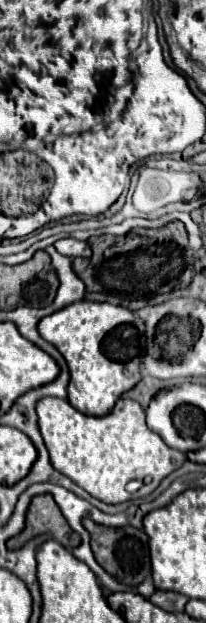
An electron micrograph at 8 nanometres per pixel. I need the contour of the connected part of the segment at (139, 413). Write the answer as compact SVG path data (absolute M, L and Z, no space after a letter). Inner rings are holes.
M44 397L36 403L36 415L52 467L104 503L124 503L132 499L126 491L126 483L132 479L152 477L152 493L158 483L186 459L184 453L164 445L164 441L146 427L144 409L132 399L122 397L108 415L90 417L76 411L66 399Z

